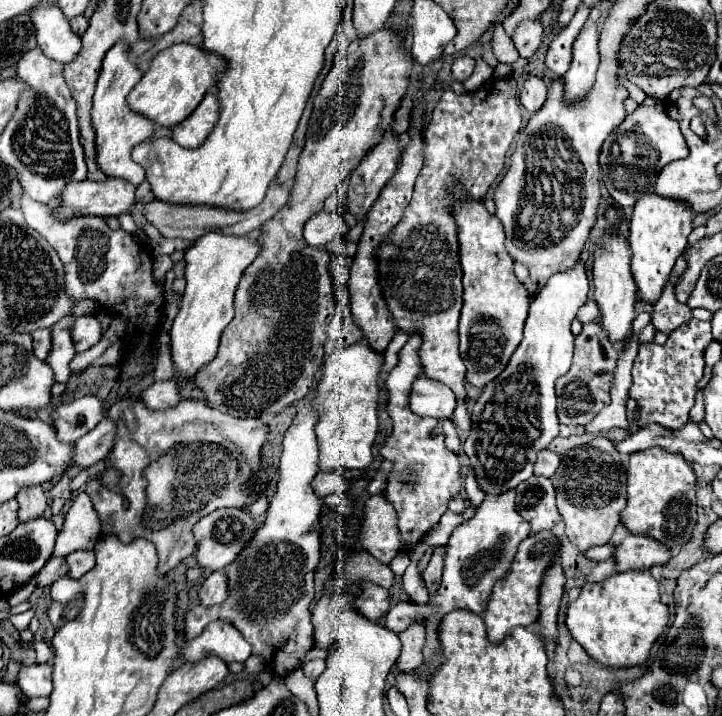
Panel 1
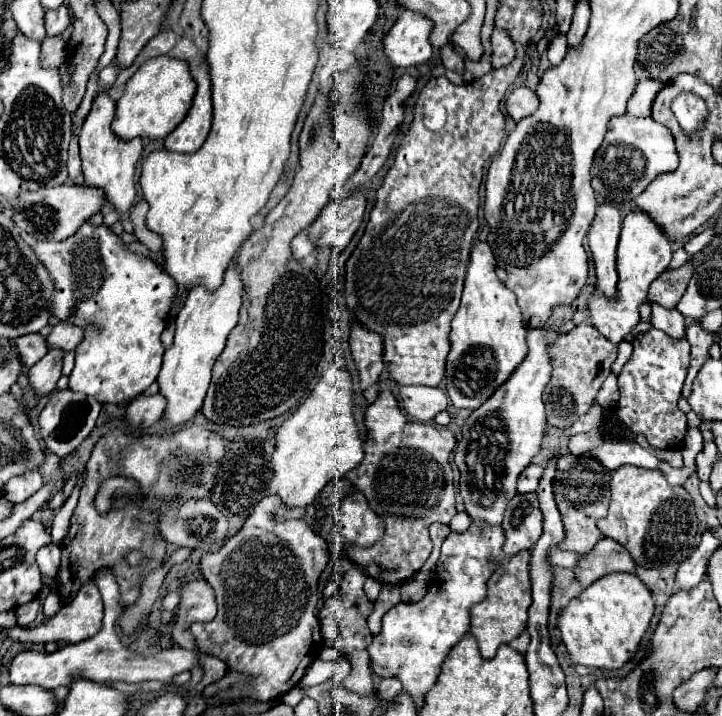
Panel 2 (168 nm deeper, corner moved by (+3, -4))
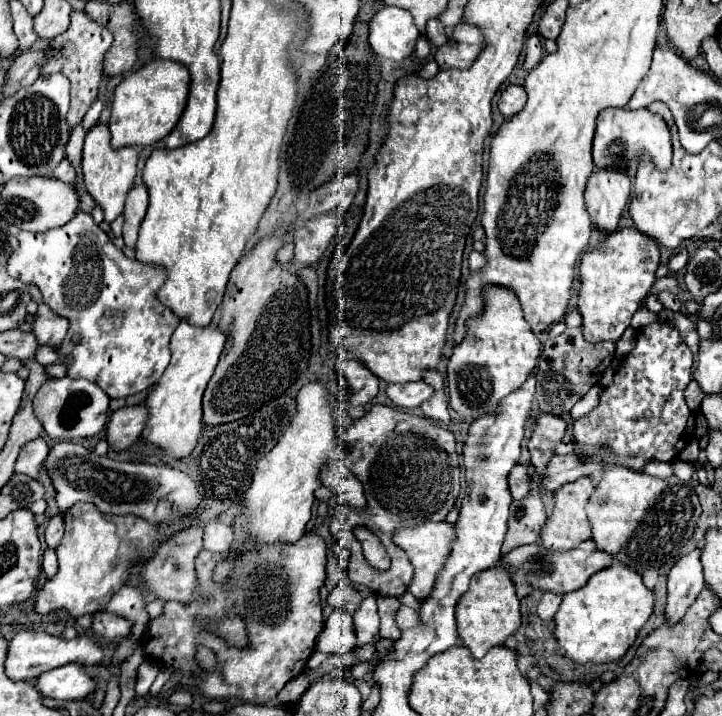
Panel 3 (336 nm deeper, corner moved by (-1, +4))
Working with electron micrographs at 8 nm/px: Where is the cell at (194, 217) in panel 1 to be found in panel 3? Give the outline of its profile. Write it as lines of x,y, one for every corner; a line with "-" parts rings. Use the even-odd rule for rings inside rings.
141,184
141,186
133,186
127,194
127,202
125,202
125,224
123,224
123,238
125,238
125,244
129,248
135,246
137,242
137,230
139,230
139,224
147,212
147,204
149,204
149,196
147,196
147,188

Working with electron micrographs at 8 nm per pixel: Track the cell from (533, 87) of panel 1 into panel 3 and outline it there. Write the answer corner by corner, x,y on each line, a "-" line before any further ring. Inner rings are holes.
507,86
499,96
497,108
505,118
511,118
517,112
521,112
521,108
525,106
525,100
527,100
527,94
523,86

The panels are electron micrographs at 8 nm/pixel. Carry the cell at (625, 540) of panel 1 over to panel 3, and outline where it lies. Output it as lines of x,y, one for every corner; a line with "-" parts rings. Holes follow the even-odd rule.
591,540
581,542
577,548
567,550
567,552
555,552
555,550
541,550
529,566
529,572
525,576
525,580
529,582
529,586
533,590
541,590
541,592
553,592
553,594
567,594
567,592
575,592
579,588
585,586
585,582
589,580
589,576
593,576
595,572
607,568
615,564
615,558
611,558
605,552
599,552
597,546
593,546

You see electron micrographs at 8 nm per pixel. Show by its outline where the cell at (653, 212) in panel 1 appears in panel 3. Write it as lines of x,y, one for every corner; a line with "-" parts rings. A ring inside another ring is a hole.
635,228
619,230
599,240
587,250
579,264
579,298
577,310
583,318
585,340
589,342
617,342
629,328
633,314
639,310
641,300
655,282
655,270
659,266
659,246
637,232

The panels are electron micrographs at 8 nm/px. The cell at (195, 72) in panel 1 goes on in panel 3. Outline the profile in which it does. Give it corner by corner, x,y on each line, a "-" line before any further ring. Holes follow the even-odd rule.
151,60
137,72
129,74
115,88
111,98
111,146
153,146
161,138
165,138
173,126
177,124
181,112
185,110
187,94
189,94
189,72
185,66
169,60

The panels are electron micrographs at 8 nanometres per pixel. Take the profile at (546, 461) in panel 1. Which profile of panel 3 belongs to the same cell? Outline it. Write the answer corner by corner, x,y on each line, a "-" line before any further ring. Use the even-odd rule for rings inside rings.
513,466
513,472
509,472
509,492
513,500
521,500
529,494
529,478
527,478
527,466

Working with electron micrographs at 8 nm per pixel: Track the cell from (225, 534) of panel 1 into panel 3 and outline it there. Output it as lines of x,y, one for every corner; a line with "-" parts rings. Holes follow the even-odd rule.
57,442
49,450
43,468
53,482
55,502
61,514
75,502
91,502
105,514
135,514
151,524
161,524
205,508
197,484
187,474
159,464
117,462
107,456
97,456
79,442

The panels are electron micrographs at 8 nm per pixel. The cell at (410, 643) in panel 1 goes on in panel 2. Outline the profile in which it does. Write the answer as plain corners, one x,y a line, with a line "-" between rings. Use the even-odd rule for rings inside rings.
395,676
383,678
383,680
377,684
377,690
379,690
379,694
381,694
383,700
391,700
391,698
397,696
397,692
401,690
401,682
397,682

